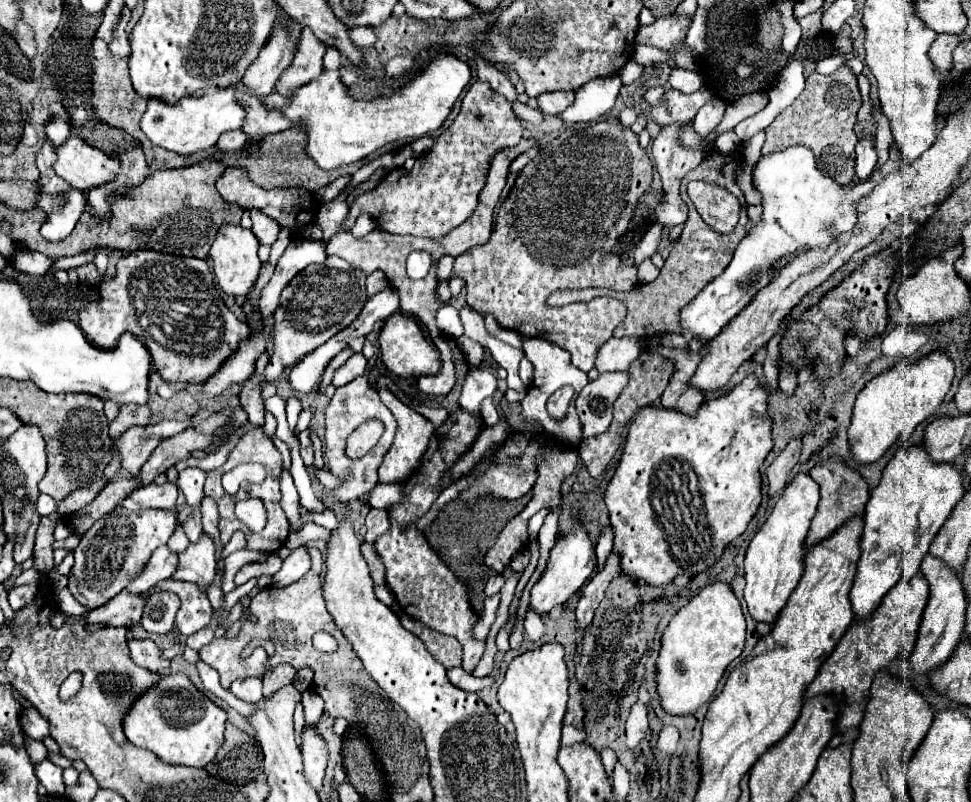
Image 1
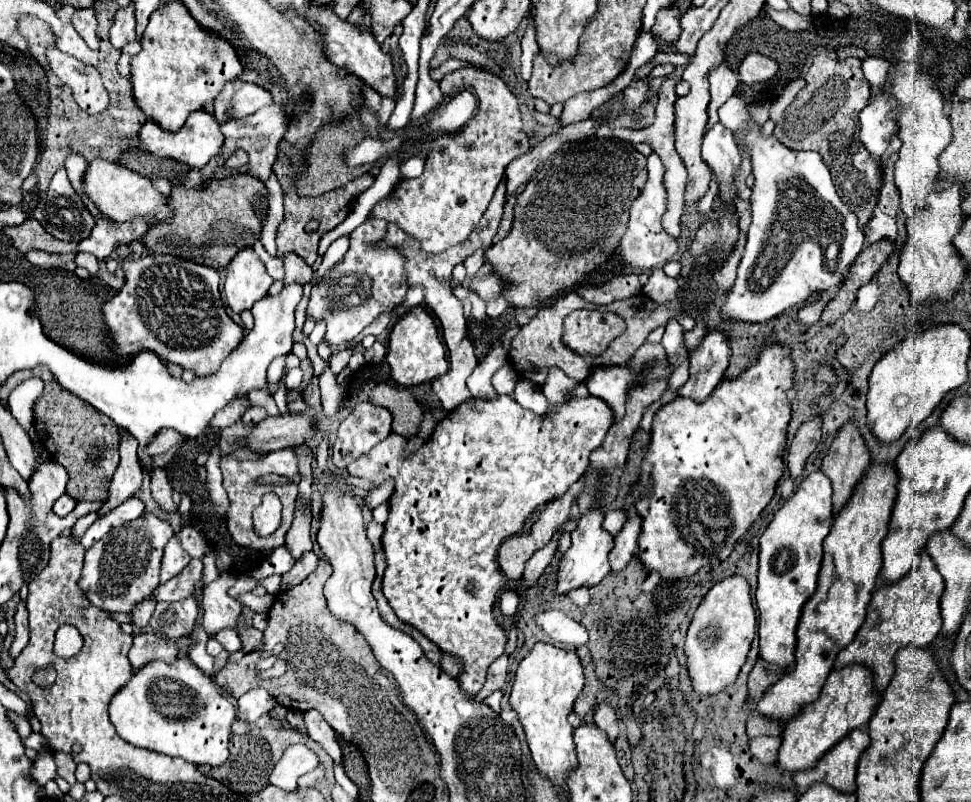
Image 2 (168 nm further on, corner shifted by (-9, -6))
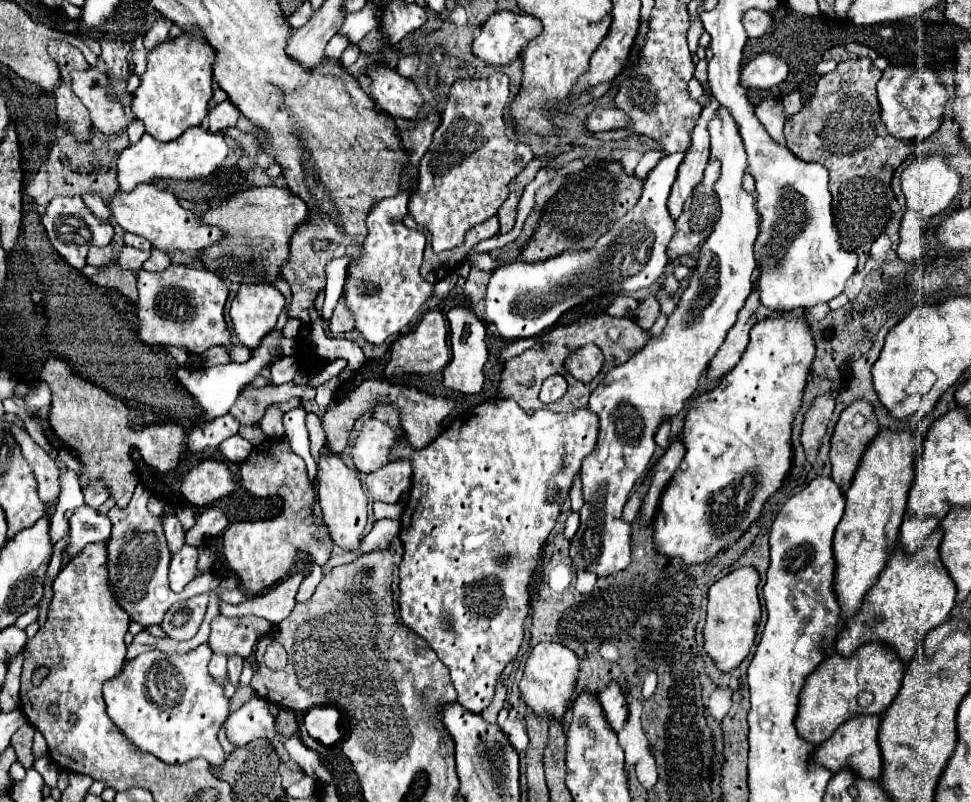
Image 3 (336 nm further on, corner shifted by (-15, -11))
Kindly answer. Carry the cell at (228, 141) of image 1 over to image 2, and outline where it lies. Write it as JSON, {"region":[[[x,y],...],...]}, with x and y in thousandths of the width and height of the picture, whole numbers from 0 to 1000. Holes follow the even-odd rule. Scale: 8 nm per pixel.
{"region":[[[243,187],[243,190],[233,200],[233,207],[235,207],[235,209],[249,209],[249,207],[253,207],[253,202],[255,202],[255,192],[253,192],[251,187]]]}

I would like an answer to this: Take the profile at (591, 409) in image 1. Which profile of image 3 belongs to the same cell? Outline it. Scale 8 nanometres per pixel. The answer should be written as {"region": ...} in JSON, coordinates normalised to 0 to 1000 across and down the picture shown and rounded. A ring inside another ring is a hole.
{"region":[[[507,498],[507,500],[501,500],[492,507],[488,507],[488,510],[482,510],[480,515],[470,520],[465,525],[465,530],[459,532],[455,537],[455,542],[451,542],[451,547],[445,550],[441,557],[428,562],[422,555],[414,552],[406,560],[406,565],[410,570],[418,572],[420,567],[424,567],[424,585],[426,585],[422,625],[420,625],[414,650],[412,650],[414,652],[412,672],[416,677],[416,697],[412,702],[412,747],[410,747],[412,769],[414,769],[416,779],[420,779],[426,789],[430,789],[433,794],[439,797],[439,802],[449,812],[453,824],[463,834],[465,852],[472,862],[472,877],[480,887],[496,889],[505,879],[515,839],[533,817],[533,809],[536,809],[538,794],[540,794],[540,772],[544,769],[544,749],[546,749],[544,729],[546,729],[548,717],[554,707],[558,680],[562,677],[562,672],[573,652],[573,645],[577,642],[577,632],[579,632],[581,622],[585,620],[591,592],[597,587],[601,570],[606,570],[612,562],[614,545],[616,545],[616,520],[606,510],[595,510],[595,512],[585,512],[585,515],[568,515],[564,510],[556,510],[556,512],[550,512],[548,517],[544,517],[527,498]]]}

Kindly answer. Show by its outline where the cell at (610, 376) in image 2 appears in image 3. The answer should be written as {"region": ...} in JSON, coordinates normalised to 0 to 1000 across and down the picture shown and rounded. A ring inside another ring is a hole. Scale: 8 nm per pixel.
{"region":[[[742,133],[735,148],[729,153],[729,166],[731,166],[731,193],[733,198],[739,198],[744,203],[744,216],[742,223],[737,226],[737,241],[742,246],[742,258],[744,268],[739,273],[737,286],[733,293],[721,305],[719,310],[719,325],[717,335],[711,345],[709,358],[704,360],[694,390],[688,395],[686,408],[682,410],[680,420],[669,420],[669,425],[655,440],[651,443],[645,453],[628,460],[622,470],[622,475],[610,488],[606,510],[616,517],[618,537],[616,537],[616,550],[614,550],[614,562],[606,567],[599,577],[599,615],[601,615],[601,630],[597,635],[597,657],[589,672],[587,682],[587,695],[593,707],[593,712],[612,712],[616,719],[626,719],[628,714],[634,714],[641,709],[639,702],[643,702],[643,709],[649,704],[649,670],[651,670],[651,655],[641,647],[641,635],[647,625],[647,617],[653,607],[653,602],[665,590],[669,572],[674,567],[676,552],[674,542],[678,532],[686,525],[692,522],[700,515],[700,510],[706,505],[706,500],[713,495],[713,490],[719,483],[719,473],[723,463],[729,458],[737,438],[748,423],[748,415],[754,410],[754,403],[758,403],[760,388],[766,383],[768,370],[774,363],[777,355],[777,338],[779,338],[779,323],[777,323],[777,300],[781,296],[781,261],[779,261],[779,248],[764,236],[764,221],[768,216],[770,201],[768,201],[768,188],[766,178],[762,173],[762,163],[750,143],[748,133]],[[727,343],[733,348],[729,350]],[[723,365],[729,365],[729,380],[721,383],[719,370]]]}

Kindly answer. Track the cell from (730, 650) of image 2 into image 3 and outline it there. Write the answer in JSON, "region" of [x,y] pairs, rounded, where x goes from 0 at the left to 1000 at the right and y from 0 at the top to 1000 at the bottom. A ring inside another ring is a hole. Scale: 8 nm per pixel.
{"region":[[[768,704],[737,724],[729,737],[729,769],[725,782],[725,809],[735,822],[737,832],[744,839],[758,834],[768,817],[772,814],[779,784],[783,777],[783,749],[781,749],[781,727],[783,717],[777,707]]]}

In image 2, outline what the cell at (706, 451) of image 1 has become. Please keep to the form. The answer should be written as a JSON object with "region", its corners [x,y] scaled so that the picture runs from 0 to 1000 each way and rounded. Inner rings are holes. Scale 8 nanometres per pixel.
{"region":[[[789,431],[779,454],[756,474],[744,474],[727,501],[696,494],[674,516],[669,556],[661,574],[657,601],[641,628],[645,633],[653,626],[653,633],[661,641],[657,696],[667,713],[678,713],[686,723],[709,721],[723,706],[748,698],[760,671],[781,648],[797,618],[799,601],[807,591],[805,571],[816,511],[809,489],[816,484],[816,464],[814,436]]]}

